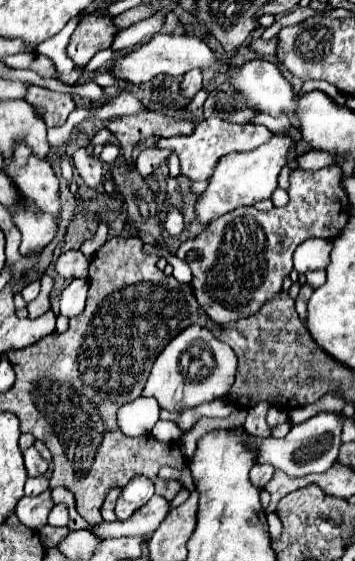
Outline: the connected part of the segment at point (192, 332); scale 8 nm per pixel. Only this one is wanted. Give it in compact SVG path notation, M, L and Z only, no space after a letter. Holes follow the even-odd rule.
M192 324L182 334L178 334L174 340L170 340L170 344L160 352L160 356L156 358L156 362L154 362L154 366L150 370L148 382L146 382L146 386L142 390L142 396L154 396L158 400L160 408L166 408L166 410L172 410L172 412L196 408L196 406L200 406L204 402L212 402L216 398L228 396L228 390L230 390L232 382L234 382L234 372L236 372L236 354L232 352L232 348L228 344L216 340L204 326ZM194 340L202 340L208 346L208 350L212 352L212 358L214 358L214 366L210 370L202 368L200 378L192 380L182 370L180 358Z

